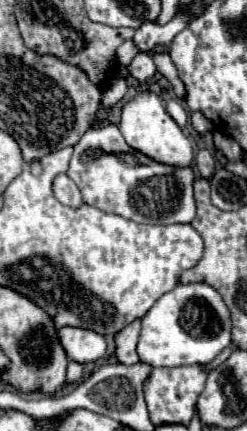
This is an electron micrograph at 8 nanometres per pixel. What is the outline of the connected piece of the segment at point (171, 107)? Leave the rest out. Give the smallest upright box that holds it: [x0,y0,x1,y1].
[166,100,188,126]

